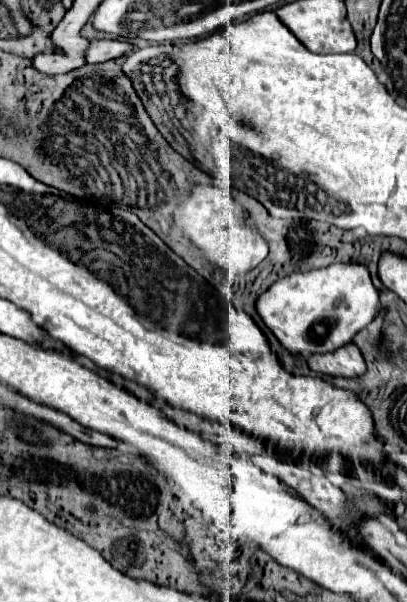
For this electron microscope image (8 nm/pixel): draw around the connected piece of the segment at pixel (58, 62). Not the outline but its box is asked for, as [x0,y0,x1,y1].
[33,56,75,76]

